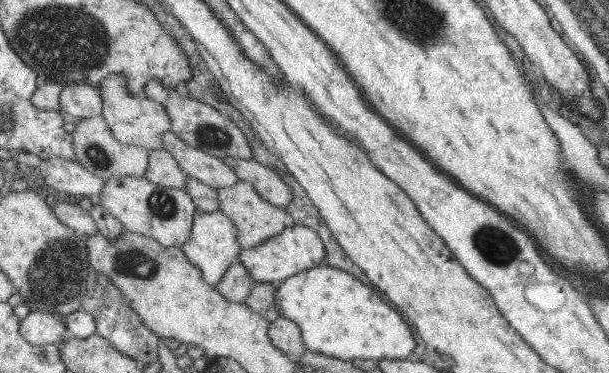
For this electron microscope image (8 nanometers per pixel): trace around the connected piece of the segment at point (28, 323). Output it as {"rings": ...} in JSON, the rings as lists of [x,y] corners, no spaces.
{"rings":[[[30,312],[18,324],[21,339],[33,345],[57,345],[66,338],[66,328],[56,315],[44,312]]]}

